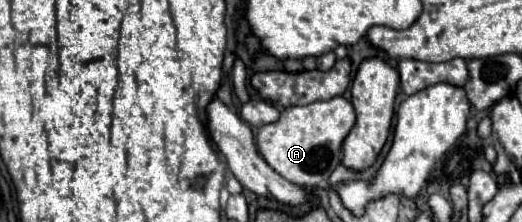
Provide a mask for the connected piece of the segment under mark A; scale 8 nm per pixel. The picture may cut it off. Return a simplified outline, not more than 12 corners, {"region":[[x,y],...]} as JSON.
{"region":[[345,97],[287,107],[257,131],[283,179],[323,185],[355,125]]}

